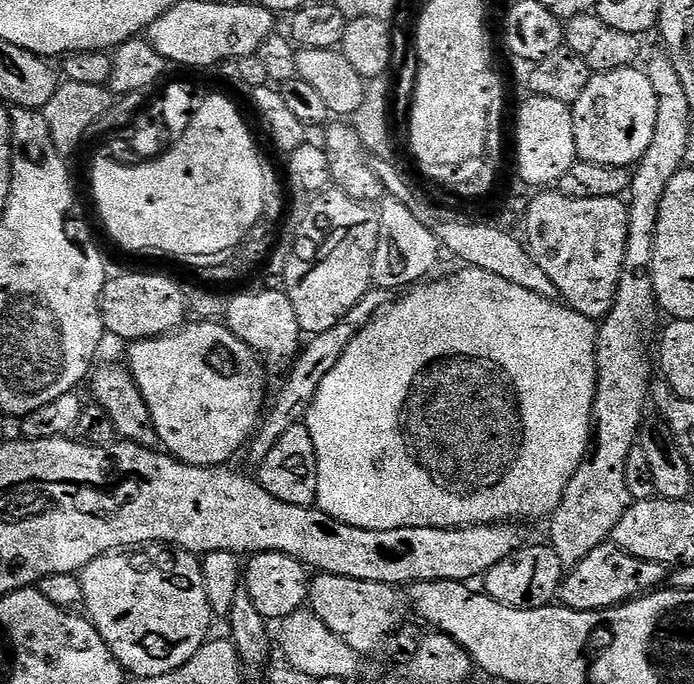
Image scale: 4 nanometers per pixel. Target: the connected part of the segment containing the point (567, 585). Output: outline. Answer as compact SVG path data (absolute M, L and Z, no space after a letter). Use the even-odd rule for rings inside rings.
M611 543L602 544L594 548L585 556L580 565L573 567L566 575L558 591L559 603L563 606L578 611L603 610L605 608L617 607L616 604L637 597L639 594L647 593L659 584L668 572L667 567L659 562L644 561L633 558L626 552L621 551ZM620 570L630 572L627 580L616 579L616 573Z

